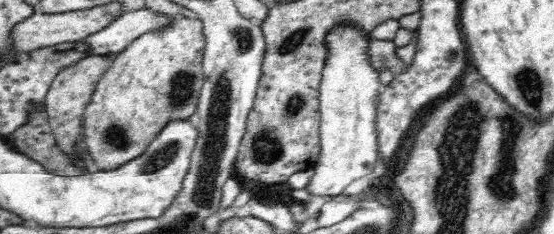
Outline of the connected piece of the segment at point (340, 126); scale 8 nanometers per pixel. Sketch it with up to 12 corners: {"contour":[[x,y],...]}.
{"contour":[[355,23],[325,33],[321,151],[305,187],[375,173],[381,73]]}

